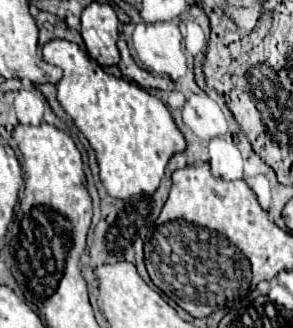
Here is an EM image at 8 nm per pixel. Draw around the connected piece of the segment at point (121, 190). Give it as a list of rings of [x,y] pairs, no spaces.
[[[50,40],[42,46],[42,58],[54,66],[64,70],[62,80],[56,84],[58,102],[66,110],[66,114],[74,120],[78,130],[86,136],[90,146],[96,152],[96,160],[100,166],[100,180],[106,192],[114,198],[130,198],[136,194],[152,194],[164,176],[168,160],[186,148],[184,136],[178,130],[176,122],[170,116],[170,110],[156,96],[142,90],[138,84],[128,82],[124,78],[114,78],[106,74],[78,44],[68,40]]]

